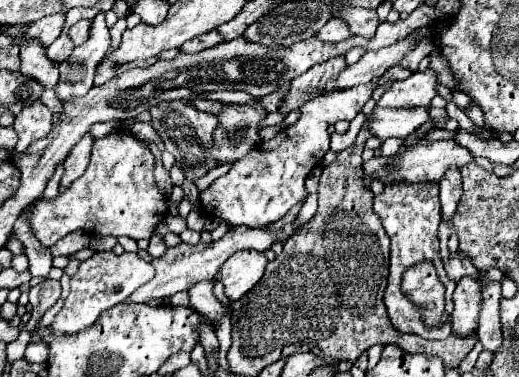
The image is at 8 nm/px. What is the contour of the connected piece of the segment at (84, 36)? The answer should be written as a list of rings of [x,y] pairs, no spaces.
[[[78,20],[72,28],[70,28],[70,38],[74,42],[74,46],[80,46],[88,40],[90,36],[90,28],[92,28],[92,20]]]

